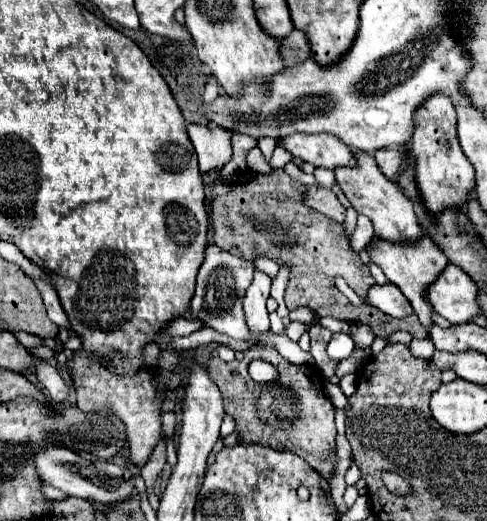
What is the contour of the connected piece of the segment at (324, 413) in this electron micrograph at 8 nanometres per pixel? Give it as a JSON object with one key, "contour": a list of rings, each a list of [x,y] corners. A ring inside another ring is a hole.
{"contour":[[[256,345],[244,353],[242,361],[224,363],[220,357],[212,357],[208,361],[208,373],[212,375],[212,381],[218,385],[222,399],[224,399],[224,411],[236,419],[236,431],[240,431],[242,443],[260,443],[268,445],[276,451],[290,451],[300,457],[304,457],[324,479],[332,477],[334,463],[336,463],[336,425],[334,425],[334,405],[326,401],[324,381],[322,373],[314,365],[294,365],[280,357],[280,353],[274,347],[268,345]],[[254,359],[270,361],[280,371],[280,387],[292,389],[296,395],[296,409],[294,419],[274,421],[272,411],[258,411],[258,399],[266,385],[260,385],[252,381],[248,375],[248,365]]]}

